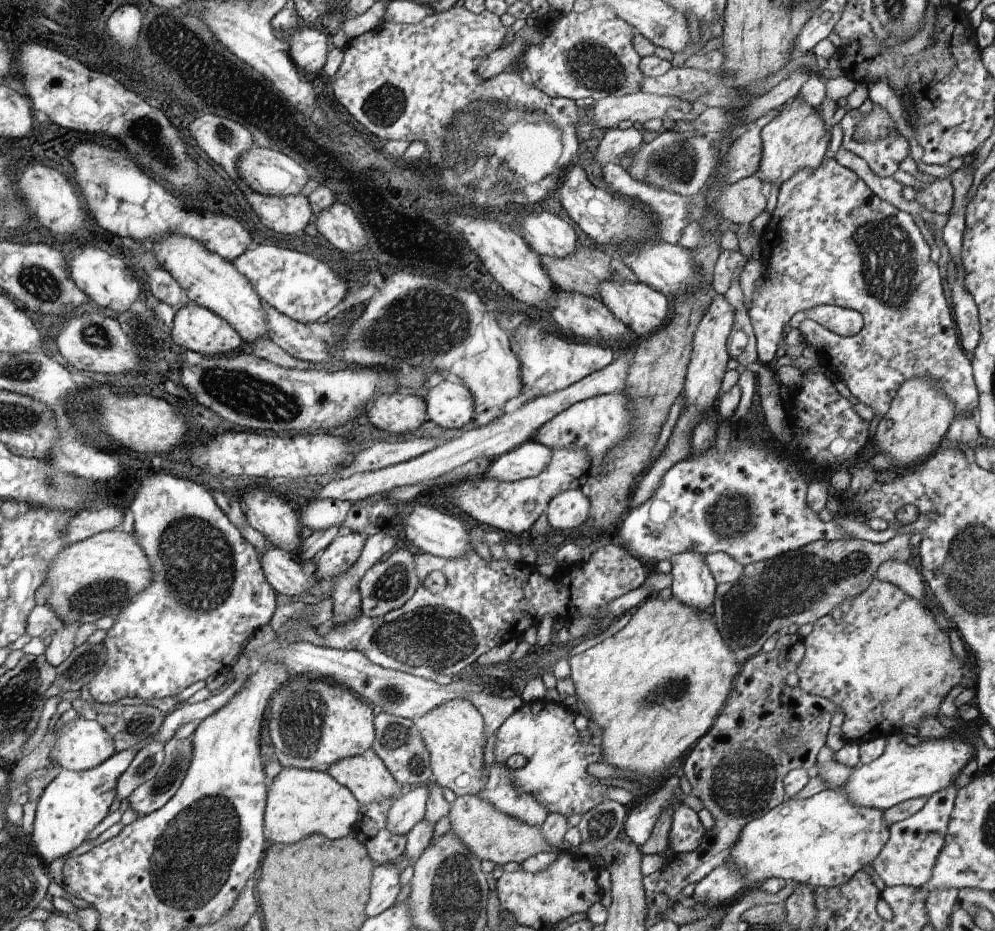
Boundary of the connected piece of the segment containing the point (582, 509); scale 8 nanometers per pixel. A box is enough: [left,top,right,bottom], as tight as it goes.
[548,489,590,530]

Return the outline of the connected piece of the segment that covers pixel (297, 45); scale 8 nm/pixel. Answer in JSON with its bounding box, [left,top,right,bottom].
[288,22,328,76]

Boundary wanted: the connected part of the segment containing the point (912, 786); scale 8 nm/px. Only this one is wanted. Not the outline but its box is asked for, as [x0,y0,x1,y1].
[843,732,976,810]

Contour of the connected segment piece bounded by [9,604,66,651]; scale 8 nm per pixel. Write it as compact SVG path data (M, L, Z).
M38 605L30 614L27 616L26 621L26 632L24 636L20 636L18 640L9 644L9 648L12 651L23 648L32 638L36 636L42 636L44 631L60 632L65 629L64 623L58 618L58 614L46 605Z

